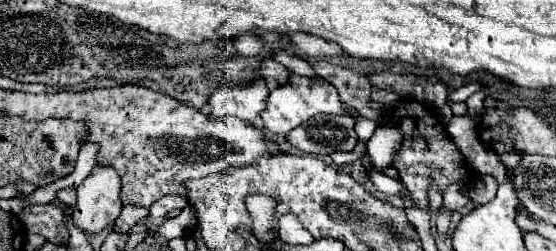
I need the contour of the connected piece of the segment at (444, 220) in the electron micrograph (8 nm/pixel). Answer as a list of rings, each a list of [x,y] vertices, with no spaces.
[[[444,208],[438,210],[438,214],[436,214],[436,228],[438,228],[440,234],[446,234],[446,230],[450,228],[450,216],[452,216],[450,210],[444,210]]]

